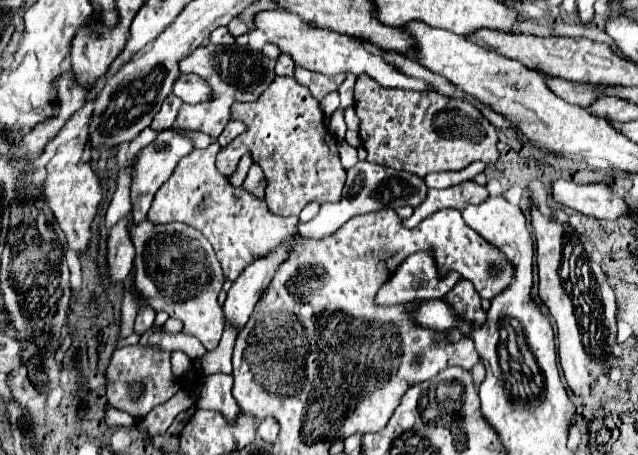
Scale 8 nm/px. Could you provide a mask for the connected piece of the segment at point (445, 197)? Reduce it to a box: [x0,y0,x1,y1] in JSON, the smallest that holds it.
[402,180,488,229]

